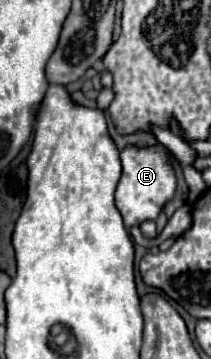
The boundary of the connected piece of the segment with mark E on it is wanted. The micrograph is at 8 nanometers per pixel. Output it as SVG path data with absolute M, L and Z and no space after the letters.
M128 146L120 152L120 160L122 160L122 176L116 188L116 206L124 218L124 226L132 228L146 220L156 220L164 204L176 192L176 176L172 166L168 164L164 146L156 146L156 148Z

